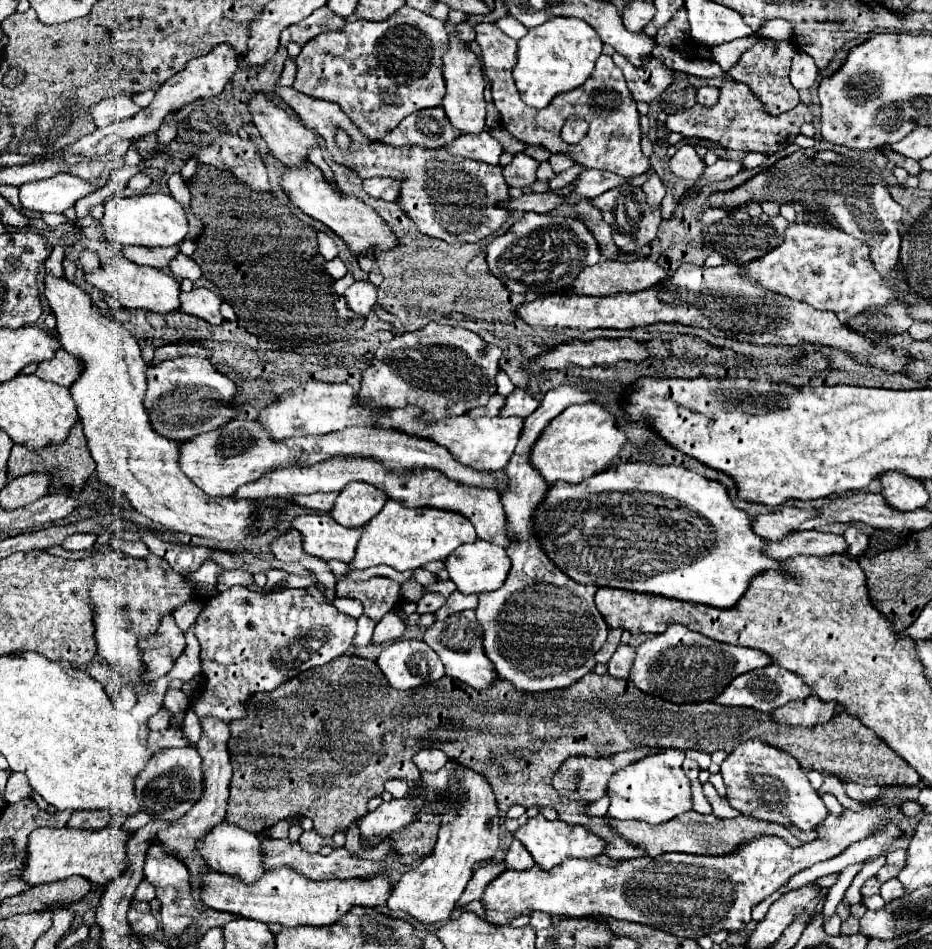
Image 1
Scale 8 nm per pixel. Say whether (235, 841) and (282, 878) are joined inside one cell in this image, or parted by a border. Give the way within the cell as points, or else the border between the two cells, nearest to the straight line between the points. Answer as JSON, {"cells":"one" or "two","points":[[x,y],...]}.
{"cells":"two","points":[[211,869],[226,876],[239,878],[244,884],[253,884],[255,881],[260,880],[262,876],[265,876],[267,871]]}

